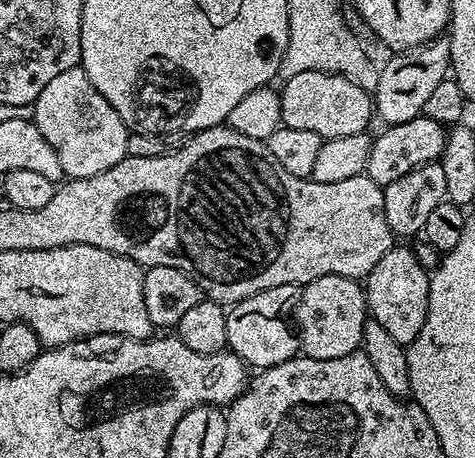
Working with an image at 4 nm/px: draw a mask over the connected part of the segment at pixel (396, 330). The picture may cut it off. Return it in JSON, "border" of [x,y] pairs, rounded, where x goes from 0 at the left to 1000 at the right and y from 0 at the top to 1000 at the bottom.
{"border":[[[827,533],[825,541],[813,548],[813,557],[804,557],[796,574],[787,574],[787,592],[779,592],[771,607],[766,651],[775,657],[781,699],[798,705],[825,738],[838,740],[842,753],[857,758],[880,731],[880,723],[888,723],[888,705],[897,705],[901,655],[905,653],[905,596],[888,583],[888,574],[876,561],[874,541],[857,544],[851,535],[857,533]]]}

